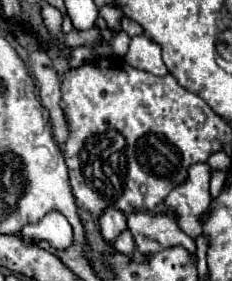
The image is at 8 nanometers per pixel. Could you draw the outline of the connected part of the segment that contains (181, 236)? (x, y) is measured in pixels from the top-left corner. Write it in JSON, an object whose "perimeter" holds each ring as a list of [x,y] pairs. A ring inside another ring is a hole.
{"perimeter":[[[136,211],[128,215],[128,227],[134,235],[136,253],[142,259],[148,259],[166,247],[184,247],[192,257],[196,255],[196,243],[176,225],[176,219],[170,215]]]}

